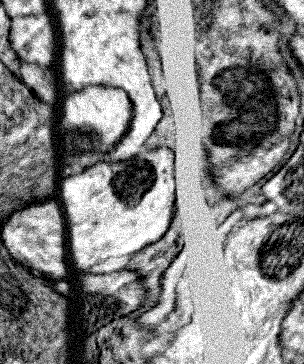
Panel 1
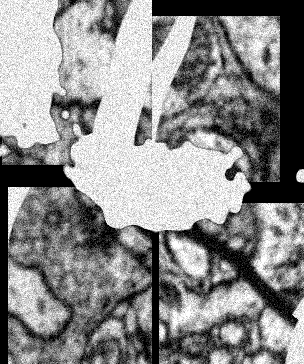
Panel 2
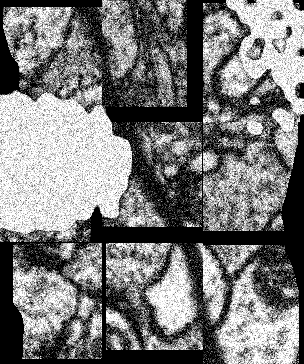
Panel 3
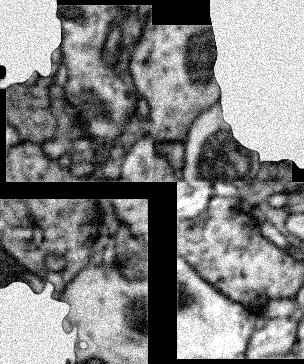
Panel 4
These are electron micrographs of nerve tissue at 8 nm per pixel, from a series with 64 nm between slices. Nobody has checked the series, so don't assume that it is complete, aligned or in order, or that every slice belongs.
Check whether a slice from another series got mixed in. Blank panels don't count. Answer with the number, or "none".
1

